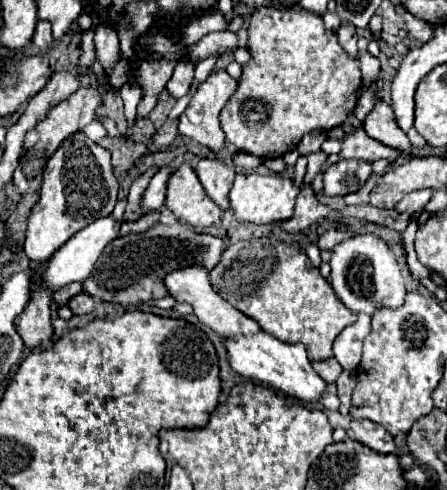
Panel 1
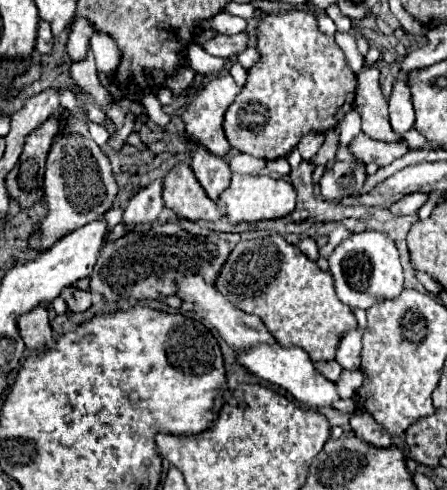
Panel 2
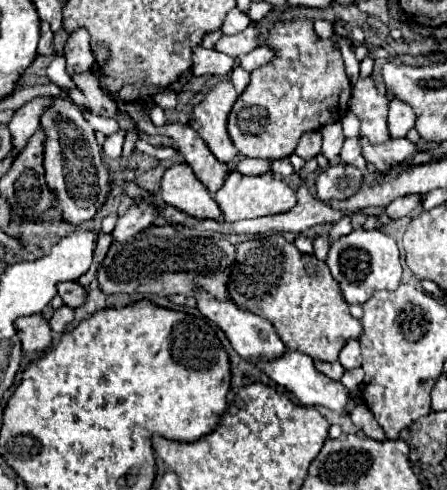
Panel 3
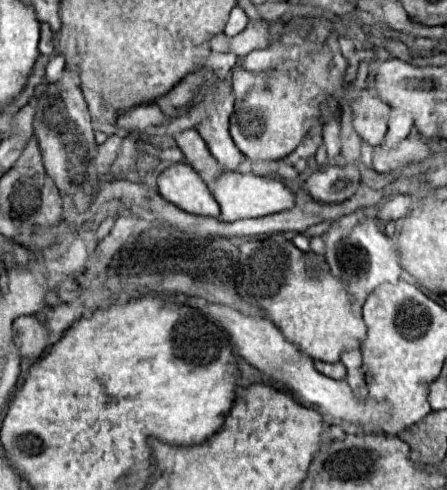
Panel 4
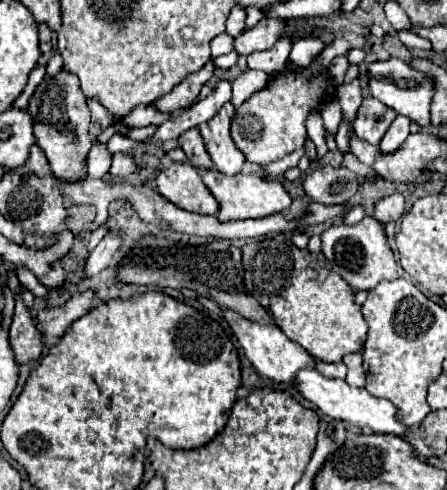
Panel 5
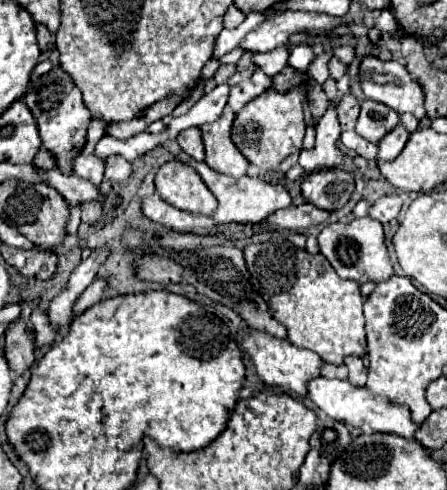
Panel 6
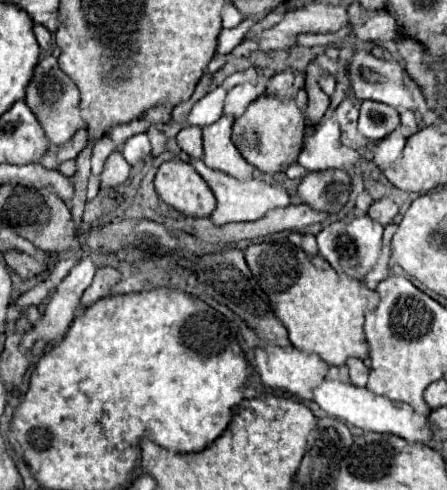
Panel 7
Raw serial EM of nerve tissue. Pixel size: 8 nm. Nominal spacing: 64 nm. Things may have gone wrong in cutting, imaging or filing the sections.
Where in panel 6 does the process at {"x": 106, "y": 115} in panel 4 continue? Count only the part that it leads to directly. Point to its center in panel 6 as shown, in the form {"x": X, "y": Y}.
{"x": 96, "y": 131}

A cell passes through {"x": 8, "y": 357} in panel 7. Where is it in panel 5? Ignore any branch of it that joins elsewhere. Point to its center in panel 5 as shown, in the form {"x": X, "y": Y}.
{"x": 25, "y": 338}

